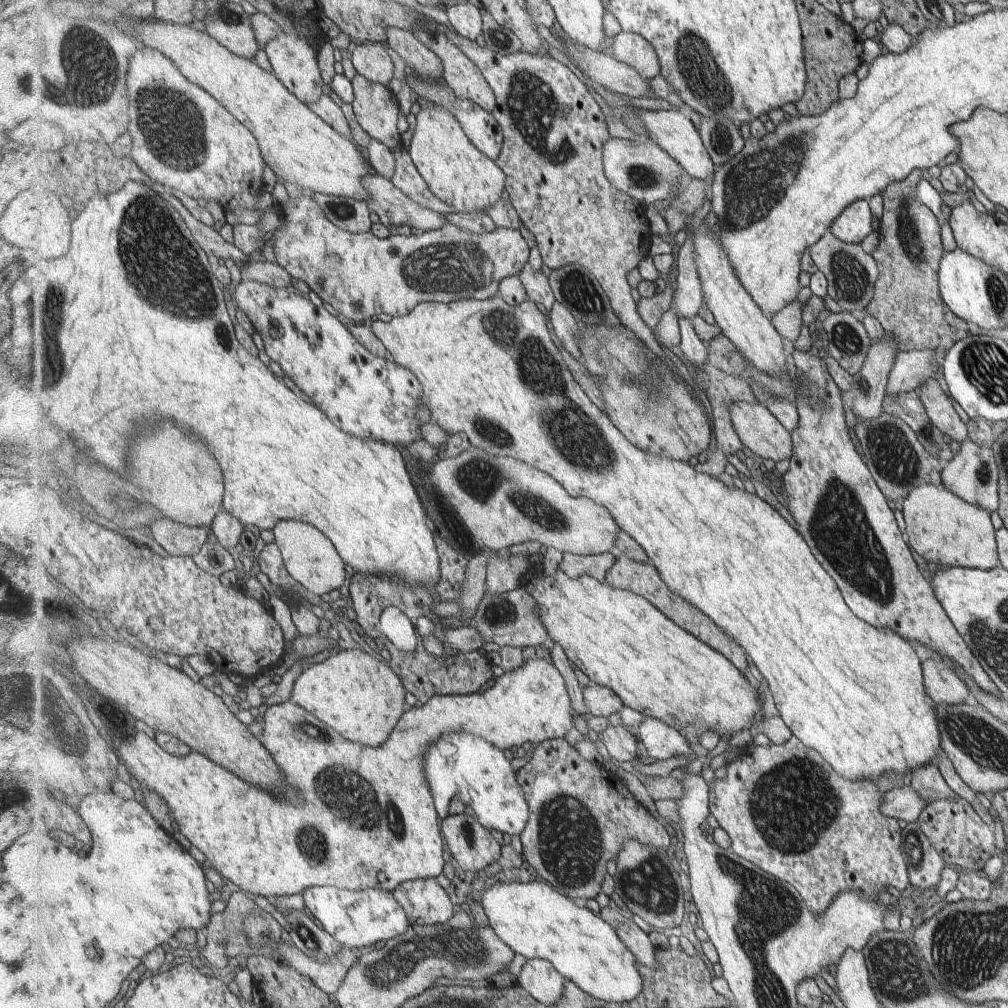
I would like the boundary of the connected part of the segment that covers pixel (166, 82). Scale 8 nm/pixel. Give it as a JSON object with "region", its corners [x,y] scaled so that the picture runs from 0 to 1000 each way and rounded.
{"region":[[[142,47],[128,59],[126,73],[126,93],[128,99],[127,131],[133,137],[131,158],[151,179],[160,183],[169,183],[181,188],[183,192],[197,198],[214,198],[223,209],[255,207],[258,193],[262,187],[262,167],[266,164],[260,151],[256,136],[245,126],[244,122],[228,111],[224,104],[214,99],[209,91],[198,83],[190,81],[181,71],[175,62],[163,52],[153,48]]]}

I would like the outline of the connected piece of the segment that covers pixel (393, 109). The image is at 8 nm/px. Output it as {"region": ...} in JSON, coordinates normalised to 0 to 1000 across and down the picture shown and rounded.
{"region":[[[353,73],[350,78],[354,119],[369,135],[386,145],[390,150],[401,147],[399,133],[395,129],[397,101],[383,84],[373,82],[364,75]]]}

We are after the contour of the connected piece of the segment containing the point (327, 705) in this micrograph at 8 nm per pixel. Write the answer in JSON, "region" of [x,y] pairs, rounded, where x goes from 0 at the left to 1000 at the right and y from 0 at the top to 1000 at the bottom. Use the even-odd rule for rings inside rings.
{"region":[[[359,643],[345,644],[325,652],[321,657],[303,662],[293,678],[289,694],[302,700],[306,706],[313,708],[315,712],[321,714],[328,722],[335,724],[345,734],[375,742],[387,734],[387,730],[395,722],[395,716],[405,706],[403,697],[405,685],[402,678],[382,655],[373,654]]]}

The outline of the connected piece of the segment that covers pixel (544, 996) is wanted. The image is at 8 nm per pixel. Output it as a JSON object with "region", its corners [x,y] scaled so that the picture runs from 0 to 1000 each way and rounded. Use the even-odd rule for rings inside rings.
{"region":[[[524,951],[515,967],[516,976],[542,998],[555,998],[563,972],[548,952]]]}

